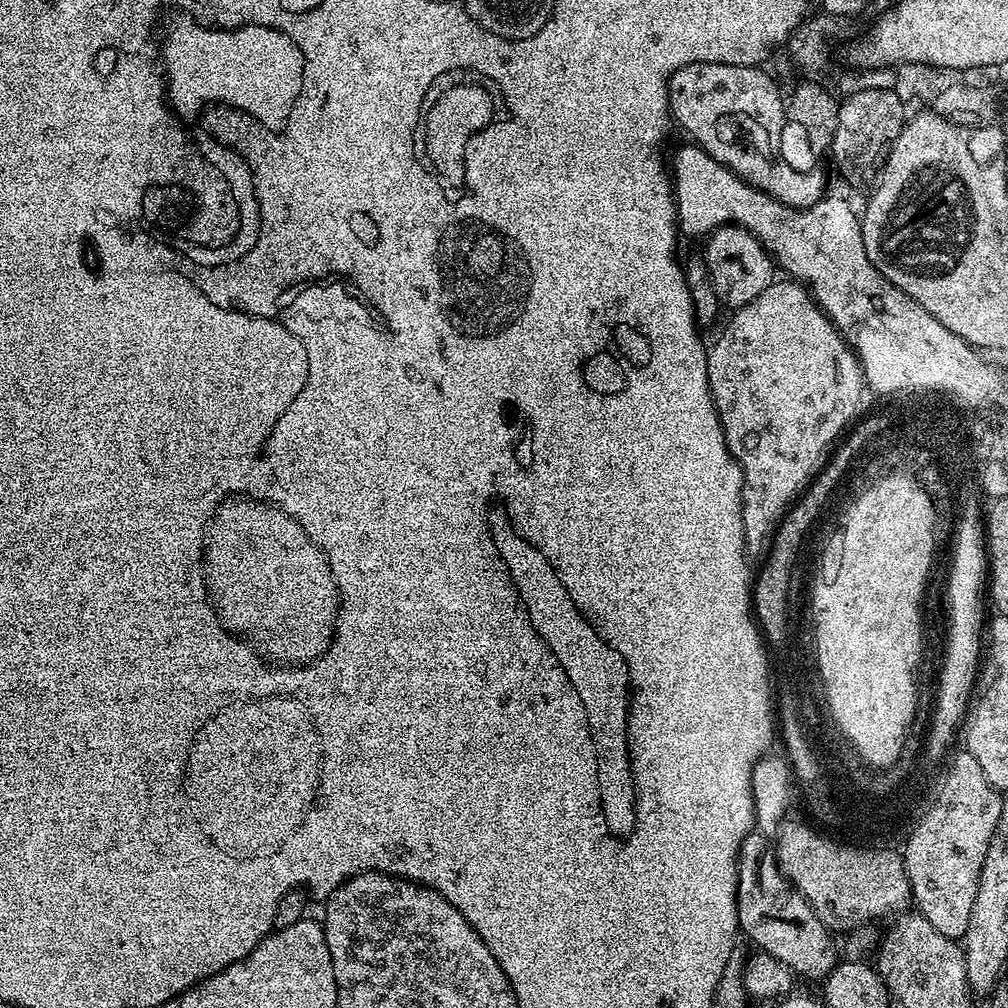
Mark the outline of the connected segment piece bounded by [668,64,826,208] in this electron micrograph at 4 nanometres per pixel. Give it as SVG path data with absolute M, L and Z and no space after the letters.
M691 64L682 66L668 80L668 108L672 119L689 132L691 139L710 158L722 162L734 173L754 184L758 188L791 204L794 208L809 208L814 206L825 195L824 176L820 172L803 172L784 160L779 160L780 139L784 136L786 125L786 100L780 97L780 88L764 73L760 66L745 66L742 64Z

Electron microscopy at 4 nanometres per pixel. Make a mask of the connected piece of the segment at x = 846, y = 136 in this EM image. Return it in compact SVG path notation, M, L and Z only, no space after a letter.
M875 88L856 91L839 105L838 125L830 149L830 156L833 156L837 168L846 174L879 171L904 128L902 115L907 109L906 102L893 89Z

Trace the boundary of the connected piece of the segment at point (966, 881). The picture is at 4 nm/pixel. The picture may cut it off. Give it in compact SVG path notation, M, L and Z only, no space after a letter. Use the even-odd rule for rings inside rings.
M940 800L936 812L932 812L928 820L917 819L908 833L902 857L912 887L914 908L938 934L963 941L966 926L970 926L970 910L974 910L986 850L998 818L1005 811L1004 800L999 804L944 804L944 800Z

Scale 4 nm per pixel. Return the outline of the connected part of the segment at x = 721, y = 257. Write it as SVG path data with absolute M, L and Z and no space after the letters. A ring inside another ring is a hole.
M726 224L716 228L705 241L704 260L710 270L711 281L720 302L729 309L735 310L753 301L758 294L775 281L775 261L768 250L763 248L760 240L736 224Z

